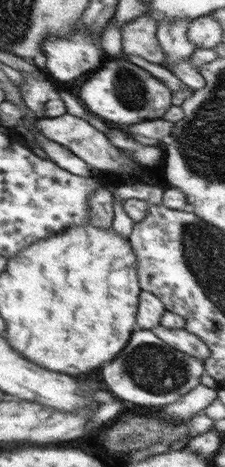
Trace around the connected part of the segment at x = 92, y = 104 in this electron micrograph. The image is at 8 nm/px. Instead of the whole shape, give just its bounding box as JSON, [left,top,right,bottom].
[80,58,172,124]

